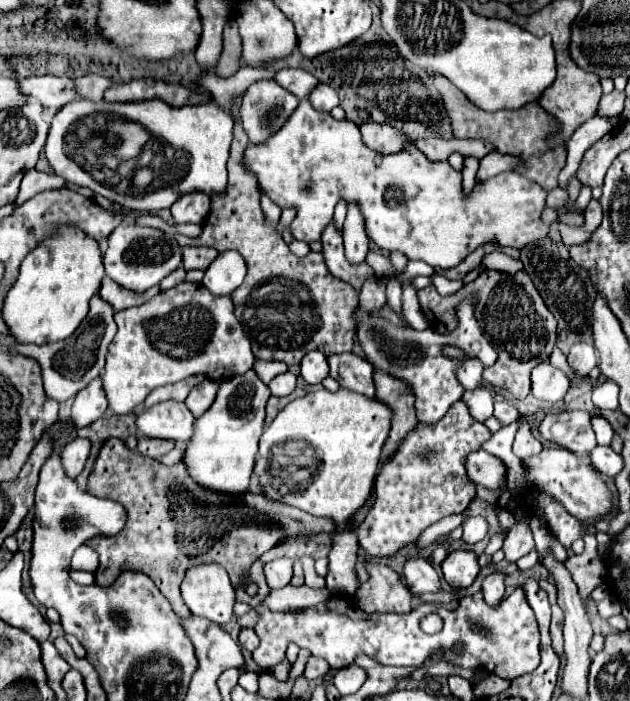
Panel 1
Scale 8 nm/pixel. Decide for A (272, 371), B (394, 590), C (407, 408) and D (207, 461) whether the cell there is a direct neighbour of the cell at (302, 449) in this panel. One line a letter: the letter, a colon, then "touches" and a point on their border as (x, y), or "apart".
A: apart
B: touches (357, 590)
C: touches (389, 426)
D: touches (258, 449)

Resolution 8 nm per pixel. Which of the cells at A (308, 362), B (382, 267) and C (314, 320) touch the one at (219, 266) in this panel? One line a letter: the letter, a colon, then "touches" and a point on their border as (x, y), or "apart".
A: apart
B: apart
C: touches (245, 263)

